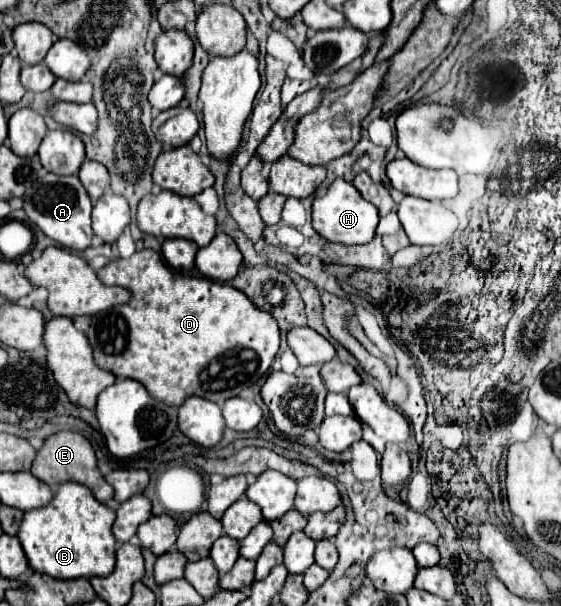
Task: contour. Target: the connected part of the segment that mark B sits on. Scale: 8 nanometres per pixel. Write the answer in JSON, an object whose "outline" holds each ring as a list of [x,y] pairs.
{"outline":[[[63,482],[47,506],[23,514],[17,538],[35,572],[61,580],[109,576],[115,568],[115,538],[111,534],[113,520],[115,512],[107,504],[95,500],[87,486]]]}

